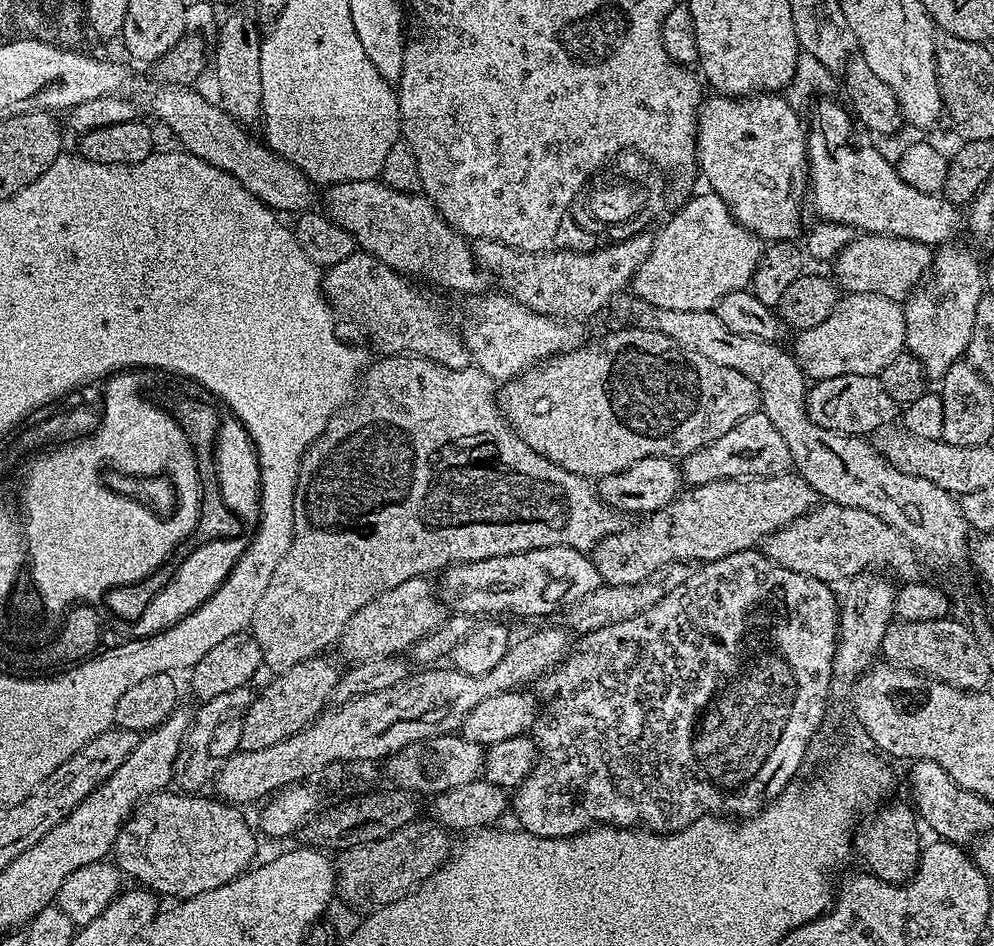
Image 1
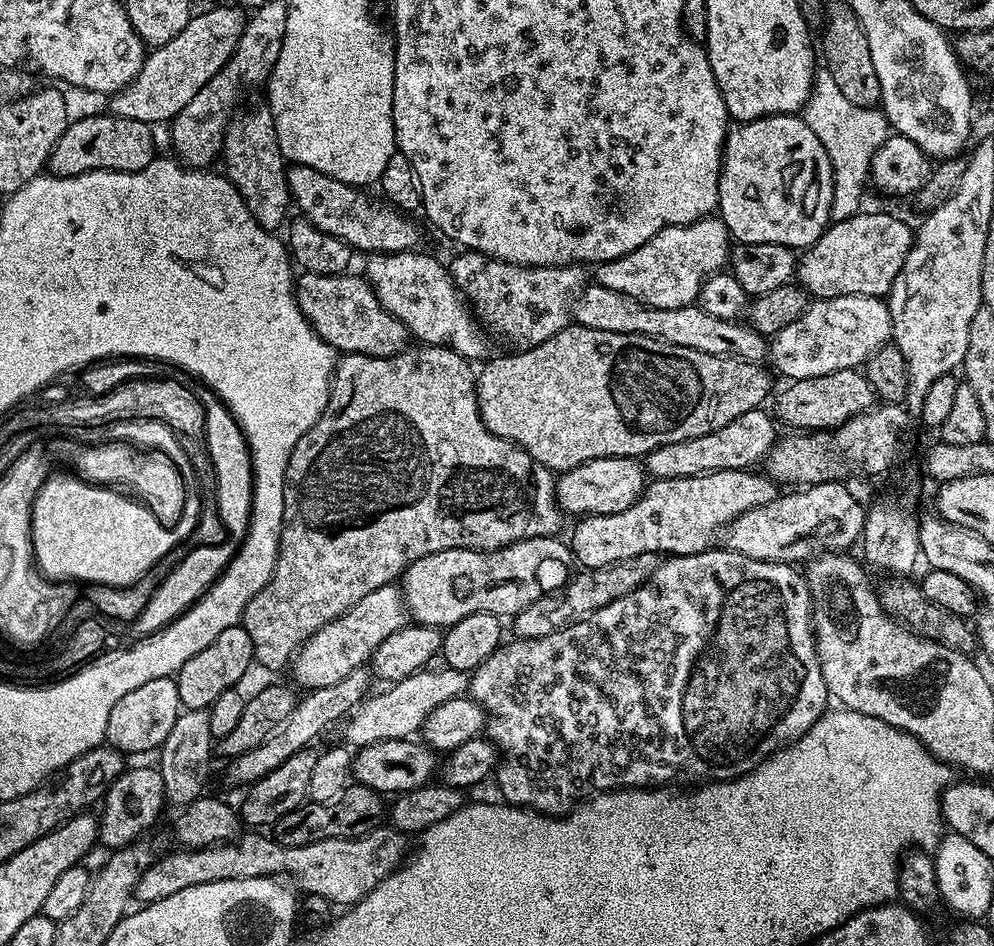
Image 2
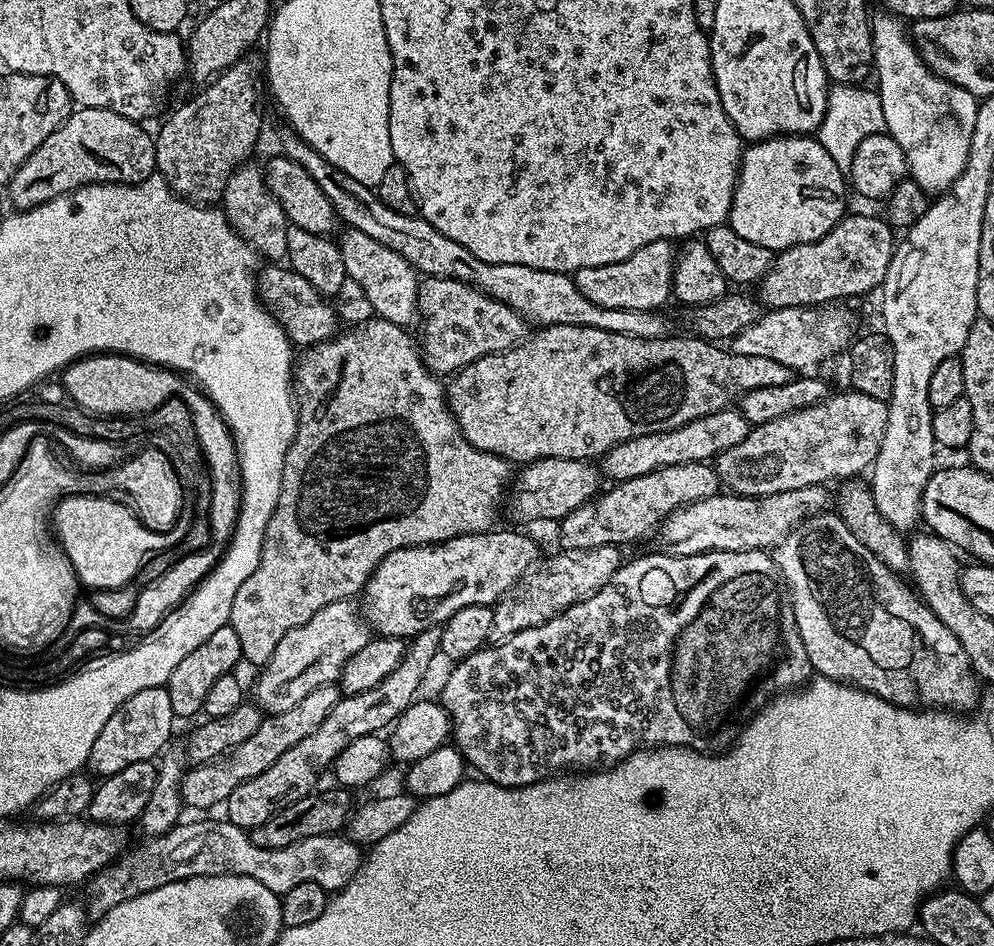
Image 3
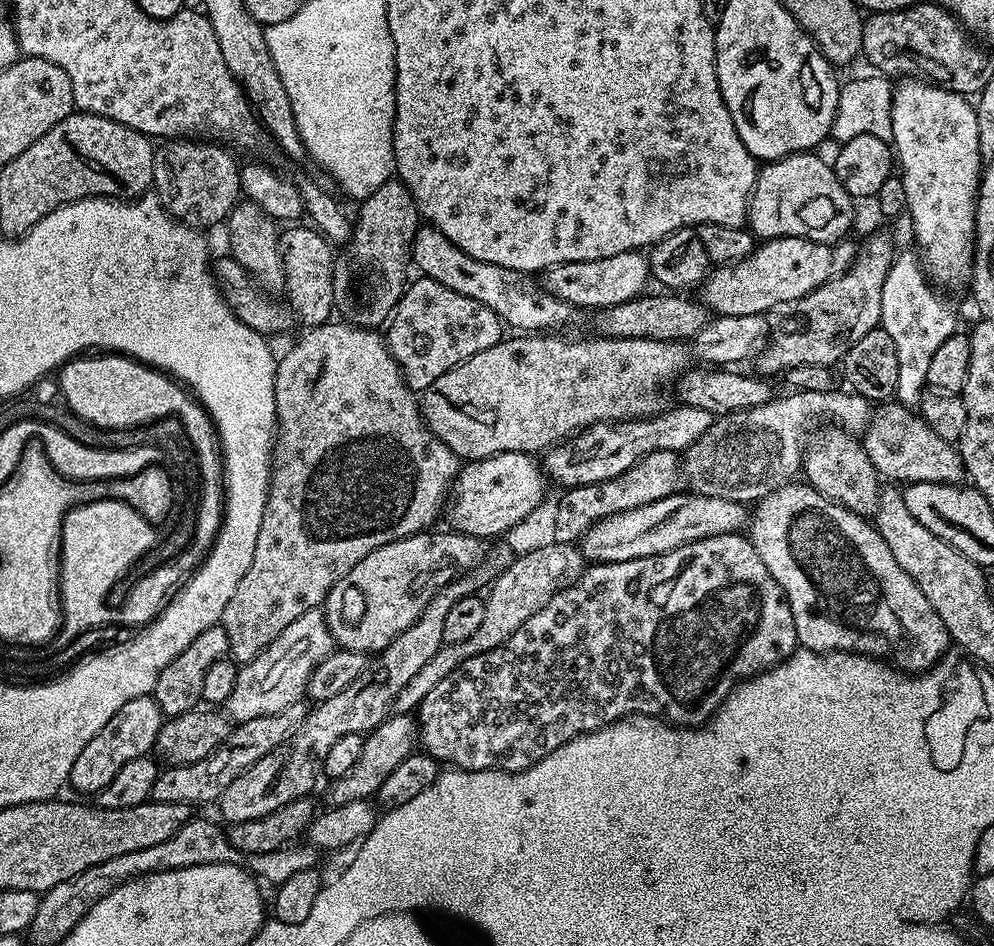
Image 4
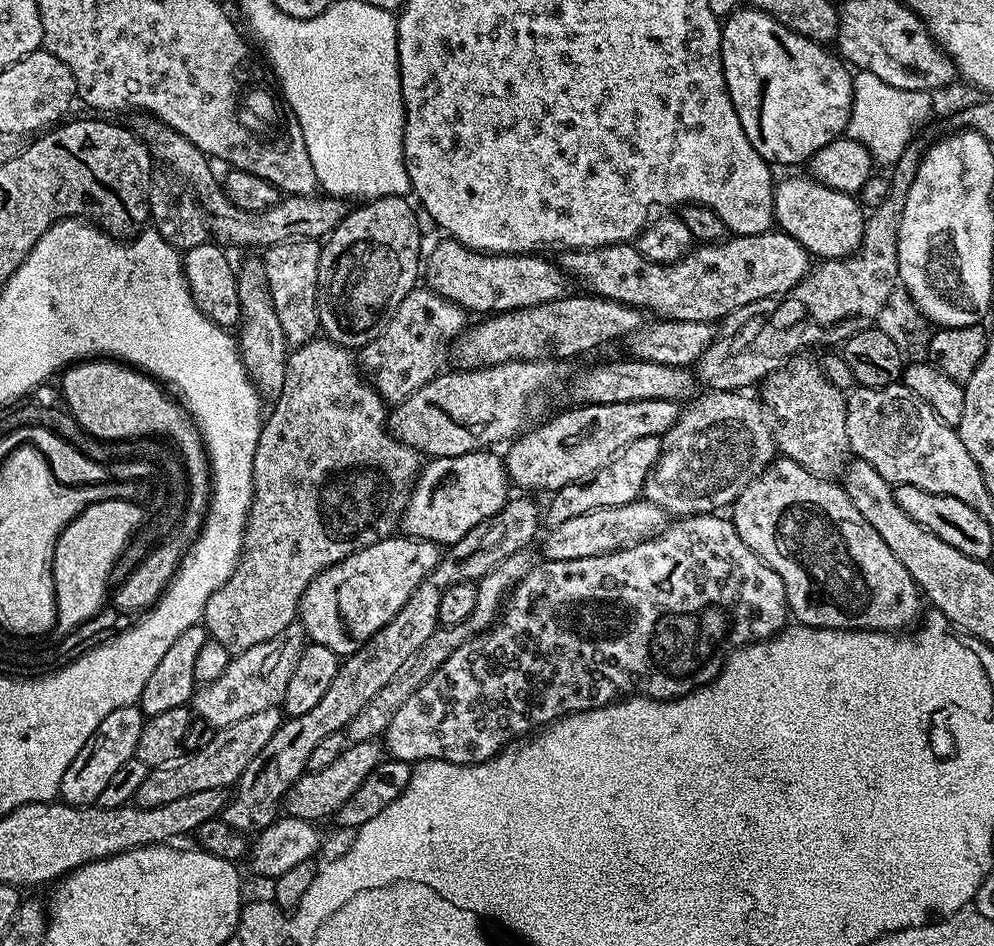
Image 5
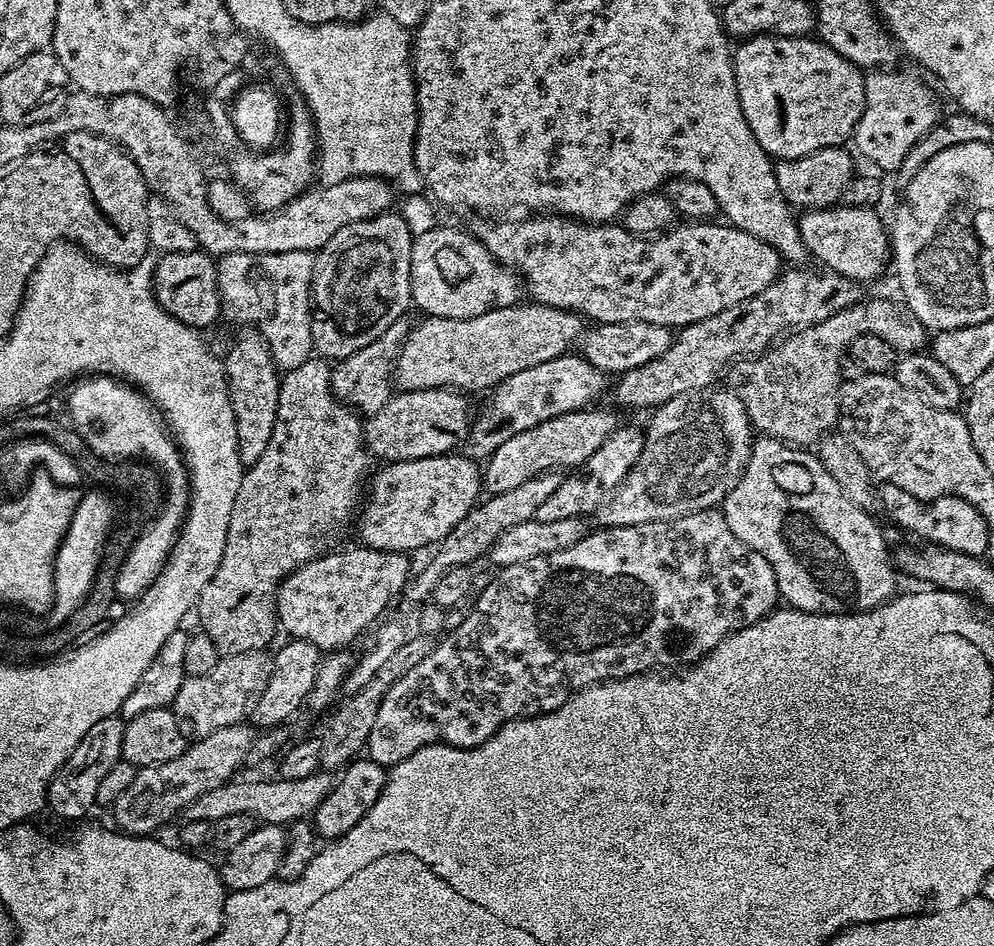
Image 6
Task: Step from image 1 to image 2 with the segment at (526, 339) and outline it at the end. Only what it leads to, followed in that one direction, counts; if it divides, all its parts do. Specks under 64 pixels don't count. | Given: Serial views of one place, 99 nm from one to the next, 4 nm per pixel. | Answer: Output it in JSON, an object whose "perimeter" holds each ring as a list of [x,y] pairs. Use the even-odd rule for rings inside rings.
{"perimeter":[[[421,250],[411,252],[374,252],[362,269],[376,297],[388,313],[406,326],[411,337],[421,345],[449,347],[470,361],[487,359],[490,346],[485,331],[479,326],[471,307],[463,298],[447,267]]]}

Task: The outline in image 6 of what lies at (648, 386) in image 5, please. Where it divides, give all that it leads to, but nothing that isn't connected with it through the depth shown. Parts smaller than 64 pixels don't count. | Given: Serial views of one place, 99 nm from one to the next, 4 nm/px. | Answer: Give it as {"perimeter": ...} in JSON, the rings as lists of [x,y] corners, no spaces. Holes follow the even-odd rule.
{"perimeter":[[[565,354],[550,362],[538,362],[538,366],[530,366],[530,370],[518,370],[518,374],[510,374],[502,383],[491,389],[488,401],[480,412],[480,417],[471,421],[468,434],[462,444],[465,456],[477,462],[483,462],[507,442],[514,434],[522,434],[522,430],[530,430],[550,418],[558,418],[558,414],[579,412],[593,403],[592,400],[600,391],[607,389],[609,377],[600,368],[584,359],[583,355]]]}

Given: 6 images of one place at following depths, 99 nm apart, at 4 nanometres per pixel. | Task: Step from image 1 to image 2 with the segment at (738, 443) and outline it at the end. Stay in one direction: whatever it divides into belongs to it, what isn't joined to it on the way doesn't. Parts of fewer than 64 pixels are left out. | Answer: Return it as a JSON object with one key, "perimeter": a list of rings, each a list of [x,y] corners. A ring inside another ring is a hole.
{"perimeter":[[[751,408],[746,414],[734,418],[734,422],[722,426],[722,430],[714,430],[698,438],[686,438],[682,442],[670,442],[666,446],[658,446],[643,457],[644,471],[652,480],[669,480],[701,476],[703,472],[718,470],[755,469],[767,457],[768,451],[778,440],[777,425],[769,413],[768,416],[760,408]]]}

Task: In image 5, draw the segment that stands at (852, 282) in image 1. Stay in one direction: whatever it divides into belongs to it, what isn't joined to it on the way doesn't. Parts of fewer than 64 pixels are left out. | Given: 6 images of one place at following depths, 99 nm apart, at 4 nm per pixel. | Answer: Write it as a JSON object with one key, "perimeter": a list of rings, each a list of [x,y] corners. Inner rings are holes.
{"perimeter":[[[773,230],[763,232],[761,236],[737,236],[725,239],[721,243],[701,243],[699,247],[688,253],[673,264],[650,262],[638,254],[631,243],[608,244],[605,248],[581,248],[579,250],[564,250],[559,253],[558,263],[569,277],[581,280],[587,291],[594,296],[607,296],[614,302],[629,304],[653,314],[656,318],[666,320],[685,320],[686,322],[723,321],[724,317],[737,312],[750,302],[758,302],[762,298],[782,296],[798,281],[803,280],[810,271],[810,253],[794,238],[785,232]]]}

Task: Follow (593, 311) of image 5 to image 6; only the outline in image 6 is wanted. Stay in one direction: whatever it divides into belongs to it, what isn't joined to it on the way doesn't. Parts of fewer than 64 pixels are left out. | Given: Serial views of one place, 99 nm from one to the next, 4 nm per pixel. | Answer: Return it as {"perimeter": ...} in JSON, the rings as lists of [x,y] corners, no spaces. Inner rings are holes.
{"perimeter":[[[521,302],[509,308],[490,310],[486,314],[478,314],[478,318],[455,320],[424,316],[417,324],[413,323],[409,327],[408,336],[400,347],[394,369],[394,384],[401,392],[454,388],[465,394],[473,394],[472,392],[480,392],[483,388],[491,390],[510,378],[510,374],[518,374],[518,370],[530,370],[530,366],[538,366],[538,362],[550,362],[565,355],[571,349],[568,347],[575,340],[577,343],[585,331],[586,324],[579,312],[535,302]]]}

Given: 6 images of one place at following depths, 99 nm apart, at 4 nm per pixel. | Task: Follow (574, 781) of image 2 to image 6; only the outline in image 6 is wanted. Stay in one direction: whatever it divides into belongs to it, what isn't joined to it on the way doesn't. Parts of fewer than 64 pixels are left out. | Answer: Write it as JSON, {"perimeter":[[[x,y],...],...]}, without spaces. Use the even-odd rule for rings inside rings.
{"perimeter":[[[703,508],[685,516],[676,516],[672,520],[655,520],[599,531],[589,531],[578,542],[562,550],[554,550],[545,556],[500,568],[497,576],[481,590],[480,597],[478,592],[475,597],[476,605],[467,609],[463,622],[451,629],[447,633],[449,636],[441,644],[437,643],[428,656],[422,658],[422,662],[410,666],[410,670],[406,670],[406,674],[402,674],[402,678],[398,678],[398,682],[394,682],[394,686],[386,690],[386,698],[382,698],[382,704],[378,706],[378,716],[374,718],[374,726],[370,729],[366,756],[378,764],[391,766],[402,762],[410,754],[414,754],[414,750],[425,748],[428,744],[476,748],[491,738],[508,720],[522,720],[533,715],[534,710],[537,713],[558,710],[558,706],[565,704],[573,692],[579,692],[581,688],[588,688],[591,684],[600,684],[604,680],[620,680],[624,676],[637,676],[639,672],[676,670],[681,666],[694,665],[703,656],[709,656],[714,646],[722,642],[722,638],[767,616],[781,599],[772,564],[766,562],[762,554],[734,538],[734,530],[726,526],[723,511],[716,508]]]}

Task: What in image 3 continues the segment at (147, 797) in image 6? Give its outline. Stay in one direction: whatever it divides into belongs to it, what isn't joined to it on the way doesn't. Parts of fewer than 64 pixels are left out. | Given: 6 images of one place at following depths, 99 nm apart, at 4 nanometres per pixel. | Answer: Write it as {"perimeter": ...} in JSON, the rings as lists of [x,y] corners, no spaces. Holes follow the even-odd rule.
{"perimeter":[[[335,683],[322,685],[318,689],[310,691],[310,694],[303,698],[296,708],[286,710],[284,713],[274,713],[265,715],[260,721],[258,730],[242,742],[233,752],[227,756],[221,756],[218,760],[213,760],[210,764],[198,764],[189,767],[184,773],[180,783],[180,796],[184,799],[185,805],[192,808],[212,808],[215,804],[223,805],[250,778],[258,778],[262,770],[269,766],[274,766],[290,746],[297,742],[302,742],[302,738],[314,734],[322,722],[326,722],[326,714],[334,710],[334,706],[340,700],[342,693]]]}

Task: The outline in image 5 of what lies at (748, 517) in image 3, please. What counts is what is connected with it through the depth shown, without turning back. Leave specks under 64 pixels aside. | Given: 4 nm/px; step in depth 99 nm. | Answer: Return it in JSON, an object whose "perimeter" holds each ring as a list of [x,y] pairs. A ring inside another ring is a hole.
{"perimeter":[[[643,498],[622,506],[590,510],[586,514],[578,514],[578,518],[569,518],[568,521],[562,522],[562,526],[551,529],[544,540],[542,556],[544,560],[573,560],[610,554],[657,536],[659,532],[664,531],[669,520],[668,513]]]}

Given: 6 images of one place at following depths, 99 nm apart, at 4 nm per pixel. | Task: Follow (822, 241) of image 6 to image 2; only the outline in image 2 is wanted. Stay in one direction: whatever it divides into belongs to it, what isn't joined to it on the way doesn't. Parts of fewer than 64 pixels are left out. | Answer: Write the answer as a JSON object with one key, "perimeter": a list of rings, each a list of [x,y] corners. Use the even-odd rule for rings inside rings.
{"perimeter":[[[803,115],[762,116],[758,120],[746,120],[729,127],[724,140],[718,216],[728,227],[729,237],[741,245],[780,243],[793,250],[807,250],[832,220],[832,180],[830,158]]]}

